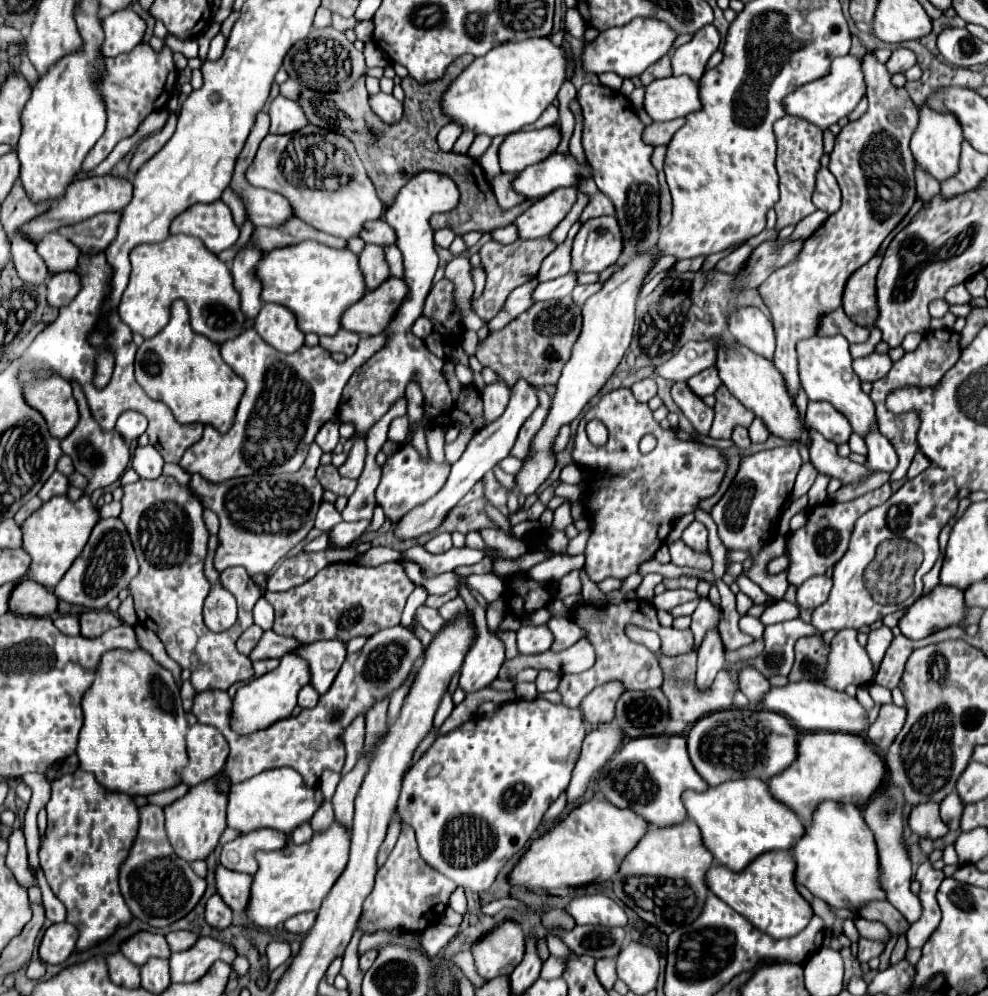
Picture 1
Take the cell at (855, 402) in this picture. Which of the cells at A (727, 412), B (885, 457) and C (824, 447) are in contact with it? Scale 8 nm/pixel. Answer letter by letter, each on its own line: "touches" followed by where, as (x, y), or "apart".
A: apart
B: touches (868, 429)
C: apart

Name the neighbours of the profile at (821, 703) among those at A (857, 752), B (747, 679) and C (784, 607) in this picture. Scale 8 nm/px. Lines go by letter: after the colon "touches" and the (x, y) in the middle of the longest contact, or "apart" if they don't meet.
A: touches (831, 731)
B: touches (764, 695)
C: apart

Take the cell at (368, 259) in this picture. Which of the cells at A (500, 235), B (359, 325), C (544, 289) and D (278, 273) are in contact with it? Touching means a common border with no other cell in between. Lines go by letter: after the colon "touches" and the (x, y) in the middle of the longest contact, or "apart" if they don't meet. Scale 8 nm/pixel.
A: apart
B: touches (379, 284)
C: apart
D: touches (362, 273)

